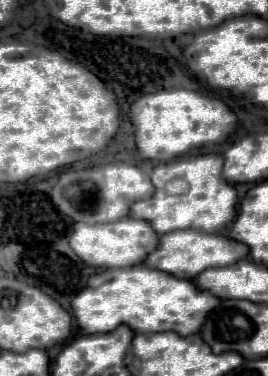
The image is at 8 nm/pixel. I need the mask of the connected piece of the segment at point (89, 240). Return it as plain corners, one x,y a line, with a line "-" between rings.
133,217
121,219
117,223
75,223
71,235
71,249
91,267
131,267
145,261
145,257
159,245
159,235
147,221
135,221

